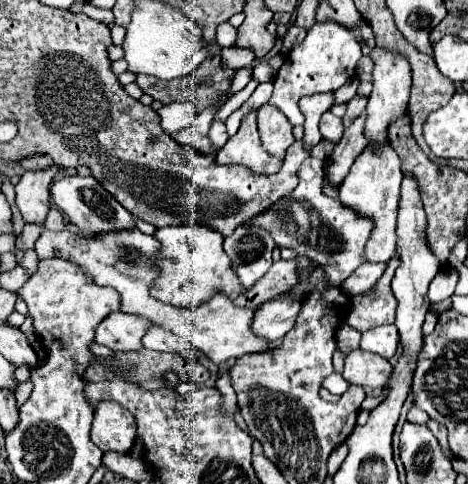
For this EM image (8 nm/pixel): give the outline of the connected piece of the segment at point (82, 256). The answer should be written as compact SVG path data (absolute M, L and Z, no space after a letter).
M138 229L130 233L108 233L100 239L84 239L74 233L50 233L44 231L40 239L36 241L36 255L38 259L50 259L50 257L62 257L78 263L88 275L94 279L96 285L102 287L114 287L120 293L122 309L124 313L142 315L150 319L154 325L160 325L168 331L174 331L178 335L184 335L188 343L196 349L200 349L210 361L216 365L236 359L242 355L252 353L266 353L272 351L272 345L264 341L264 337L256 335L252 331L252 319L254 309L236 307L226 295L218 293L208 301L208 309L178 309L166 303L160 303L150 297L148 289L156 277L156 269L152 267L152 255L160 249L160 243L152 235L144 235Z

